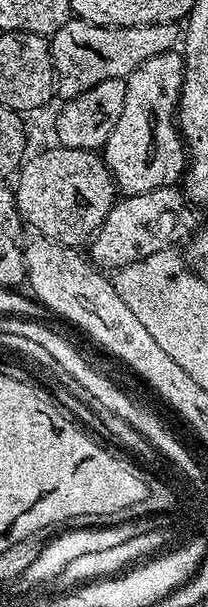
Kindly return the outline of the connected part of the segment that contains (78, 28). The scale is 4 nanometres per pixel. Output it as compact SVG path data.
M70 17L51 37L55 91L62 100L99 85L99 81L128 80L129 74L143 61L174 50L179 43L177 23L148 23L134 27L96 27L86 19Z

